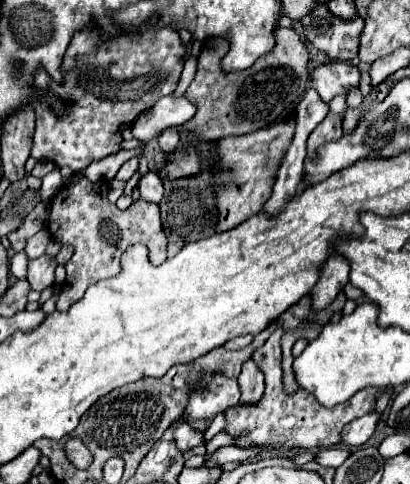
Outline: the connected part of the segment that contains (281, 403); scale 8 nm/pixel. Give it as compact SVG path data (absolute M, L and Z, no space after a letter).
M275 331L263 347L253 353L253 361L265 373L265 393L257 403L239 403L225 411L225 433L233 437L235 447L261 447L263 453L275 451L293 451L293 449L313 449L313 447L333 447L341 439L343 427L351 421L375 410L376 400L384 388L366 387L353 395L353 399L337 405L333 409L325 409L309 395L307 391L297 391L295 395L287 395L283 391L283 371L281 371L281 331Z

